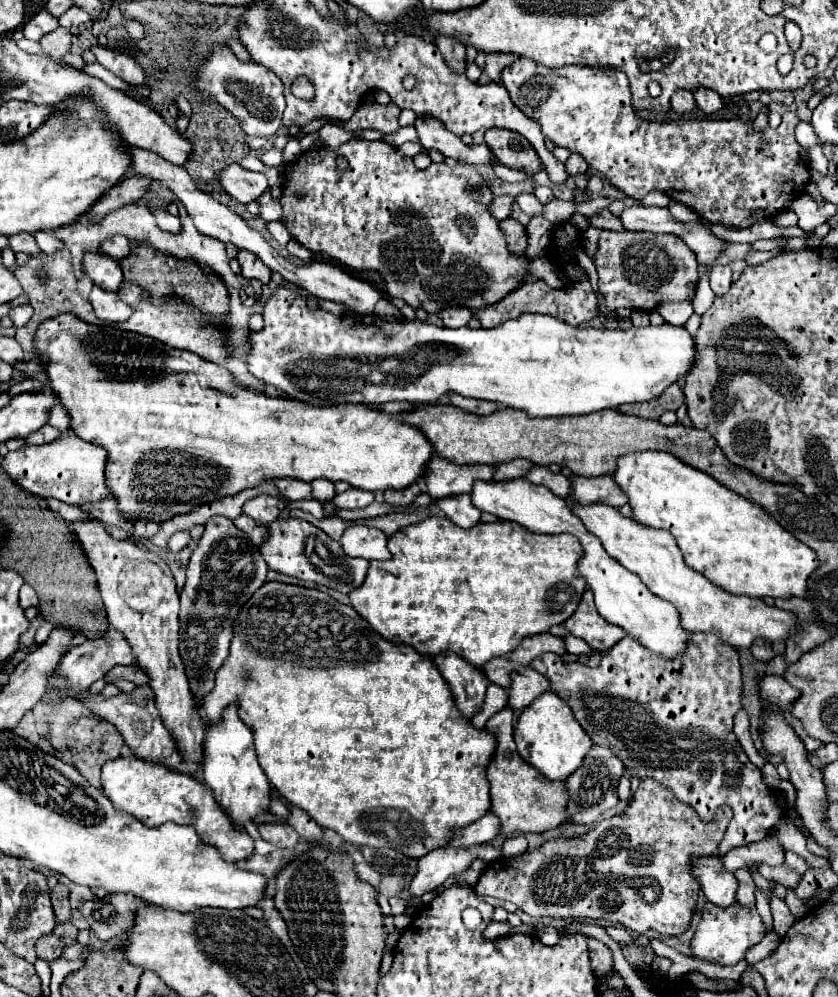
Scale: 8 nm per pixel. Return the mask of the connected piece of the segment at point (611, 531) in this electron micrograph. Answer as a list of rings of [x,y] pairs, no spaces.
[[[573,504],[573,512],[583,520],[589,532],[599,536],[603,548],[619,560],[627,570],[635,572],[643,584],[663,600],[669,600],[685,624],[681,624],[689,634],[693,632],[713,632],[725,644],[735,650],[751,648],[757,638],[769,642],[787,642],[791,632],[799,628],[799,620],[793,612],[779,610],[777,606],[767,606],[761,598],[735,596],[707,580],[703,574],[685,566],[683,556],[675,544],[675,538],[665,530],[647,528],[631,518],[623,518],[617,508],[607,504],[579,506]]]

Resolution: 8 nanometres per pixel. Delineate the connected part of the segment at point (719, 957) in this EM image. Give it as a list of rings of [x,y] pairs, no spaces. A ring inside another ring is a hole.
[[[707,902],[703,908],[701,922],[695,930],[695,938],[691,940],[691,952],[693,952],[693,958],[705,960],[705,962],[719,964],[719,966],[733,966],[745,958],[747,948],[757,944],[765,932],[767,932],[767,928],[761,922],[757,910],[747,910],[739,904],[721,908],[721,906]]]

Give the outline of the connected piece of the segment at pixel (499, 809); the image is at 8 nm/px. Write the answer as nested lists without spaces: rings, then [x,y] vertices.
[[[505,706],[485,724],[485,730],[495,734],[497,740],[493,760],[485,770],[485,778],[491,782],[491,814],[499,818],[499,834],[505,838],[513,832],[547,832],[567,820],[565,784],[547,780],[519,756],[513,740],[513,714],[515,712]]]

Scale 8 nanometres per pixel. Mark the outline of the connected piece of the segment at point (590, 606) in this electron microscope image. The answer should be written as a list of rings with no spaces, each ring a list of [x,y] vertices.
[[[585,590],[577,610],[573,612],[573,616],[563,624],[573,636],[583,638],[587,644],[591,644],[595,650],[599,652],[607,652],[613,644],[617,644],[625,632],[621,632],[619,626],[615,624],[607,624],[595,604],[593,604],[593,592]]]

